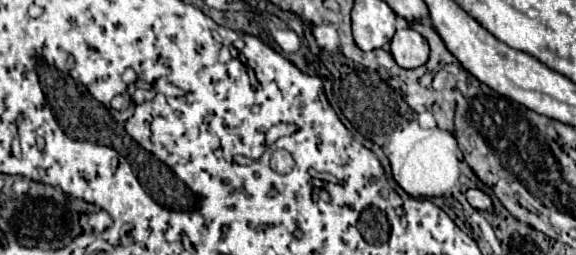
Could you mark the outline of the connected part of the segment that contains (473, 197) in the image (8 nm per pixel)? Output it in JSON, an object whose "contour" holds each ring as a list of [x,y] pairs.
{"contour":[[[478,188],[468,190],[468,192],[466,192],[466,198],[468,198],[468,202],[470,202],[476,210],[486,210],[486,212],[494,214],[492,200],[490,200],[490,196],[488,196],[488,194],[484,194],[482,190],[478,190]]]}

